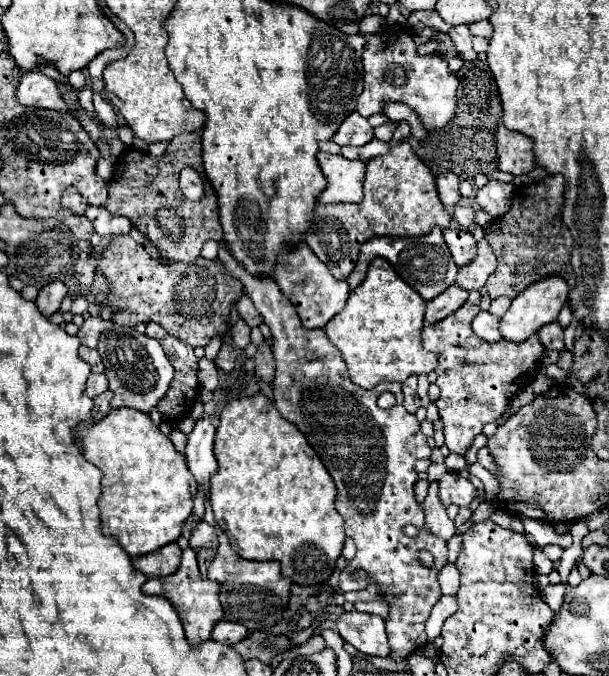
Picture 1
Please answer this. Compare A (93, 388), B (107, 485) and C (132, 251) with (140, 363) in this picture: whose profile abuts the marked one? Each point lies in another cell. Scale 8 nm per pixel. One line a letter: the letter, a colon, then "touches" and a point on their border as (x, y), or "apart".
A: touches (107, 380)
B: touches (131, 408)
C: touches (124, 325)

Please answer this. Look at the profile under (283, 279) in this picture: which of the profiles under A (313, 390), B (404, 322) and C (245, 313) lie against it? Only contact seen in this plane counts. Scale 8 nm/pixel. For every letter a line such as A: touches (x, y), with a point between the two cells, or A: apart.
A: touches (295, 308)
B: touches (338, 312)
C: apart

